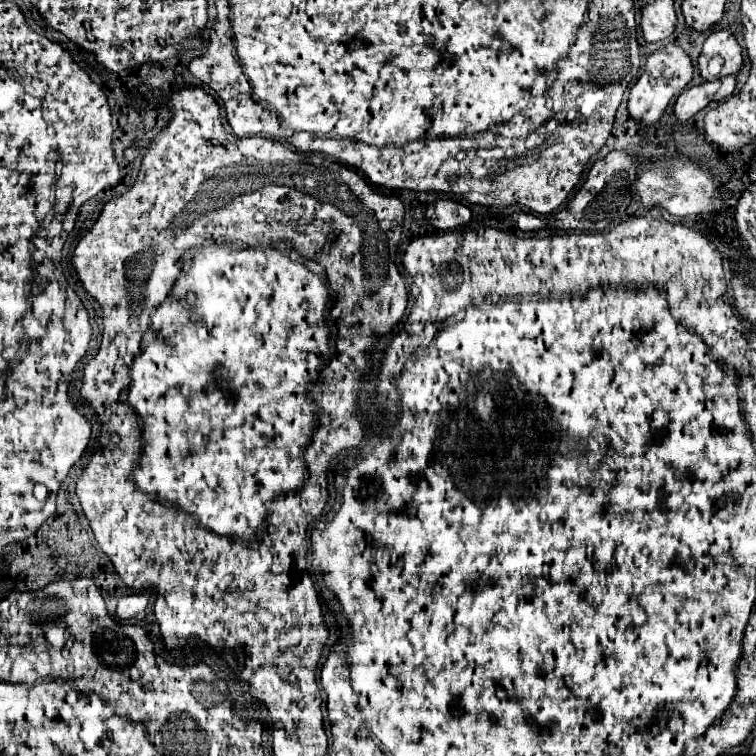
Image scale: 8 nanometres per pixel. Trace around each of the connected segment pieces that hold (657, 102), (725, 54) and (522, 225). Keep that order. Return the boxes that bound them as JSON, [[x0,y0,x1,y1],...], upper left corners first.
[[628,45,694,129],[698,31,744,79],[518,213,544,231]]

